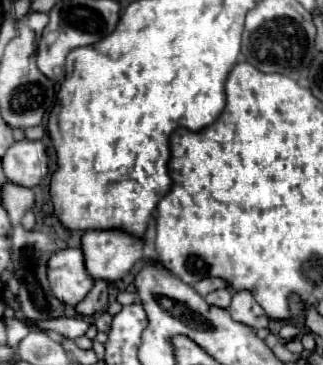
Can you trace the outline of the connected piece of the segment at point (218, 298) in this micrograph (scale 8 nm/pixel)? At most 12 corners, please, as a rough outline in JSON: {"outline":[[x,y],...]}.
{"outline":[[219,289],[205,297],[209,305],[229,307],[231,289]]}

